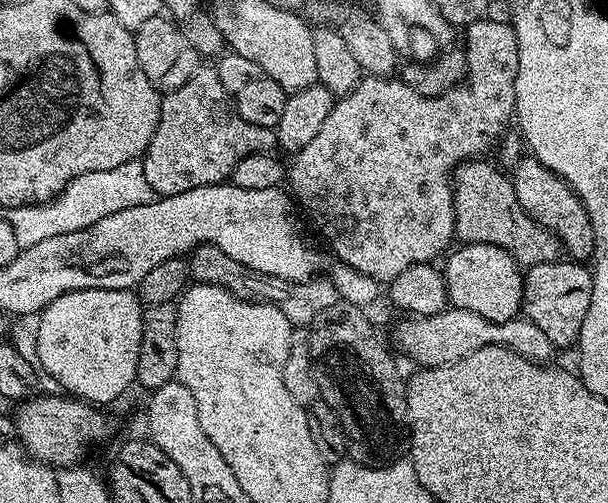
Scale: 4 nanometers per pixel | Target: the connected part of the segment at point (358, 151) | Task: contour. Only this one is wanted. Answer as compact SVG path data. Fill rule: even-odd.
M489 17L478 19L475 23L469 24L465 28L466 47L464 54L466 57L466 77L464 85L453 87L448 93L443 95L421 95L416 93L408 84L403 83L401 78L387 77L384 75L371 75L363 78L362 82L355 85L347 95L341 96L335 102L332 113L328 113L328 118L324 120L324 125L293 156L294 164L288 167L288 191L296 200L297 206L306 210L308 218L314 222L316 230L322 234L324 242L330 246L332 254L338 258L337 262L343 267L351 267L366 275L370 279L379 281L389 281L400 277L404 269L412 269L412 265L421 263L434 263L439 257L445 256L451 250L455 242L454 234L454 188L452 186L452 176L461 163L471 159L485 156L485 151L495 150L496 144L502 136L507 134L509 125L515 118L514 106L516 105L516 69L518 68L518 46L516 45L516 33L510 23L492 21Z

